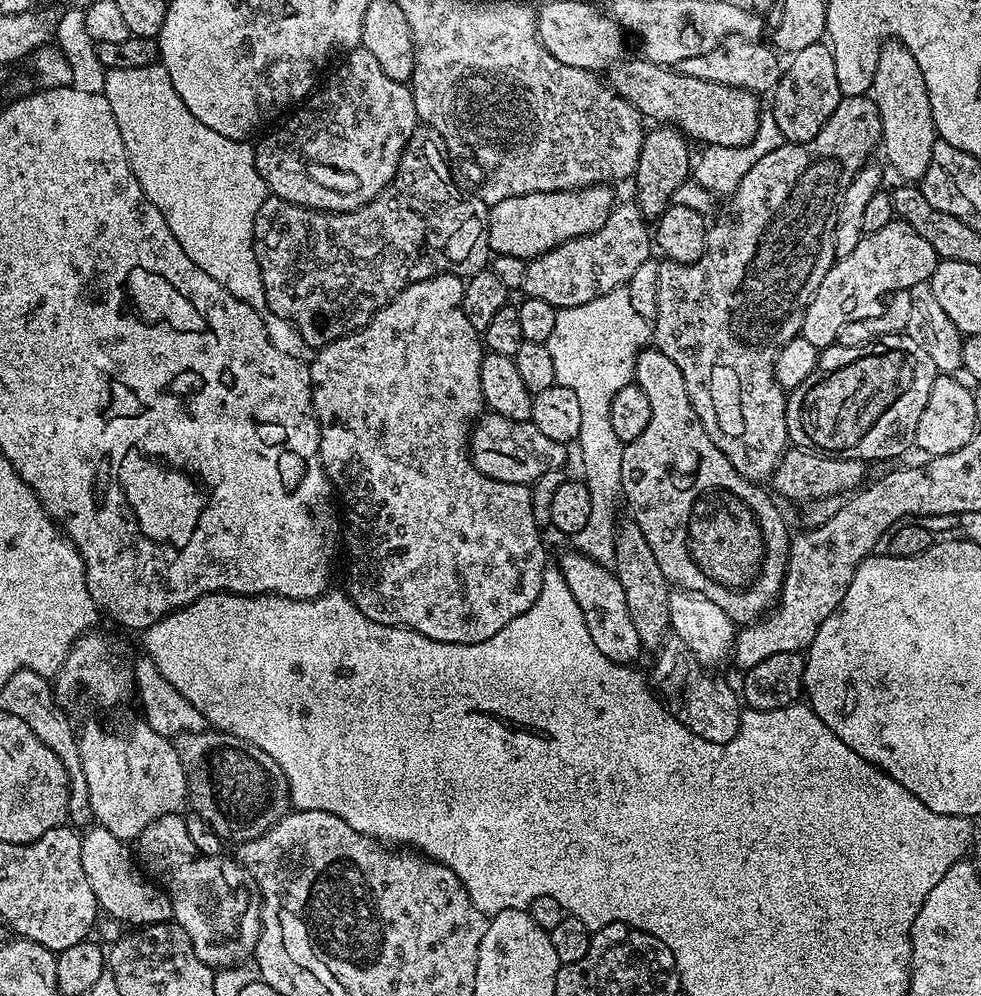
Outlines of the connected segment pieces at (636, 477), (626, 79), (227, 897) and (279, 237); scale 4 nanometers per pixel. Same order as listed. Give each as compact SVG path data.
M649 346L636 355L634 383L642 390L646 390L646 398L650 398L650 423L646 426L646 430L642 430L642 434L638 434L638 438L634 438L634 442L624 445L622 454L620 491L623 499L625 501L628 499L628 508L632 511L631 519L636 522L637 526L641 528L642 534L646 536L651 550L654 550L655 561L658 562L659 569L662 570L662 574L670 585L694 590L698 594L704 595L705 598L710 598L710 602L717 604L721 610L726 610L728 617L737 625L743 626L760 619L761 616L776 607L784 585L784 575L788 569L790 531L788 532L787 526L784 525L783 514L776 509L775 502L771 500L773 497L767 491L764 493L760 489L763 487L759 483L742 478L738 474L738 470L734 470L734 466L730 466L726 454L722 454L722 450L718 450L718 446L714 446L710 434L706 434L706 430L690 402L690 394L686 394L686 382L682 379L682 370L678 370L678 366L674 366L674 362L670 362L670 358L666 358L666 354L662 354L659 348Z
M643 58L628 59L621 59L620 63L607 69L606 83L622 98L626 98L630 106L637 108L641 117L664 126L675 126L685 137L693 141L701 140L704 146L742 146L750 143L754 134L758 134L762 109L756 101L755 91L686 76L679 70Z
M173 814L163 816L142 834L137 836L134 841L134 852L138 857L139 863L143 865L153 877L160 876L159 883L166 886L168 901L172 903L172 920L186 930L190 942L194 946L194 954L202 958L202 962L213 970L221 968L235 969L239 960L244 960L253 955L256 950L256 943L260 937L260 902L257 889L249 883L250 877L244 871L244 865L239 859L228 857L228 854L219 856L207 856L190 842L190 834L186 834L186 822L184 816Z
M417 127L416 133L412 135L406 150L402 154L400 165L391 182L369 204L355 208L353 212L318 212L314 208L303 208L294 202L286 202L271 194L262 202L262 206L258 206L258 214L254 218L253 246L254 254L258 258L260 277L262 278L264 297L268 303L268 308L274 314L278 314L278 318L286 318L298 330L298 334L302 334L302 338L306 338L306 342L312 349L325 348L332 341L341 340L344 336L349 336L350 333L358 331L359 328L366 327L378 310L386 307L402 290L406 290L406 286L410 286L414 282L429 280L447 272L461 278L467 278L485 271L490 264L490 249L488 247L489 211L489 205L483 204L477 196L464 191L456 183L456 179L452 176L449 161L446 159L446 149L440 135L430 127Z

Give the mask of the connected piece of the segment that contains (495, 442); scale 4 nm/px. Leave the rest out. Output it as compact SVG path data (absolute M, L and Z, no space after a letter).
M484 414L475 421L470 432L472 465L498 482L530 486L542 478L546 470L564 468L568 451L565 445L554 442L554 438L546 438L546 434L542 434L542 430L538 430L531 420L511 420L495 414Z

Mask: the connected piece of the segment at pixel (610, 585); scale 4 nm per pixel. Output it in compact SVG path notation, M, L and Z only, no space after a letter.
M568 550L558 561L558 567L568 583L570 594L574 594L574 602L578 602L578 610L582 610L582 618L586 622L586 630L590 630L590 638L594 638L594 646L598 646L598 650L602 650L602 654L615 664L636 662L642 655L642 647L626 606L626 593L615 571L575 550Z

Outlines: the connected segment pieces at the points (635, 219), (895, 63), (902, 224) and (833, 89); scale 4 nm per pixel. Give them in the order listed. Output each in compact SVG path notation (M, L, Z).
M635 203L613 207L598 231L567 240L554 250L529 260L523 295L542 298L542 302L550 302L550 306L559 310L594 302L594 298L602 298L602 294L610 294L610 290L625 287L628 280L634 278L634 270L638 270L654 252L649 225L647 228L644 224L647 224L645 217L640 215Z
M888 42L878 54L878 62L874 70L870 99L876 103L876 109L882 122L882 153L892 163L892 168L904 182L919 182L926 174L926 166L930 166L930 154L938 139L930 94L926 94L926 78L922 78L922 70L918 70L918 62L914 62L914 54L906 50L899 42Z
M894 218L886 226L882 226L882 230L865 234L858 242L858 246L854 246L851 254L839 257L832 265L826 278L822 278L822 286L818 286L814 298L810 298L806 306L800 335L817 350L828 348L839 341L840 331L842 326L846 326L846 322L862 322L862 318L878 318L878 314L882 314L885 306L884 299L891 296L893 292L911 290L919 284L929 283L937 263L938 257L934 246L930 246L930 242L926 242L926 238L922 238L922 234L914 230L914 226L910 226L905 220Z
M821 42L806 46L806 50L791 53L789 62L780 73L772 96L770 115L778 122L778 130L782 130L785 141L789 144L811 142L826 126L830 114L842 99L838 77L834 70L834 54L827 43Z

